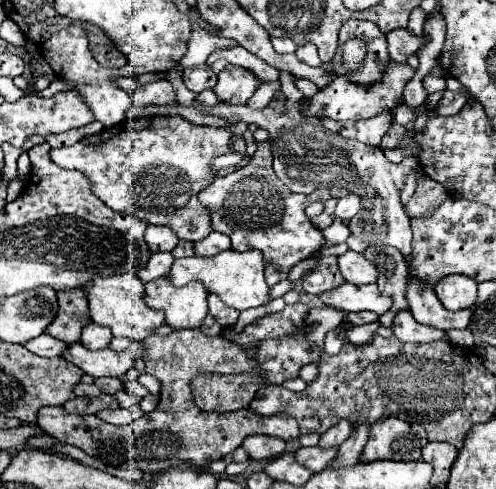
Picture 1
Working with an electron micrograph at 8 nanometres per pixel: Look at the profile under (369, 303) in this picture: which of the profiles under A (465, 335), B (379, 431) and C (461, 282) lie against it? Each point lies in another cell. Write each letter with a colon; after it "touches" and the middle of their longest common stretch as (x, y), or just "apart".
A: apart
B: apart
C: apart

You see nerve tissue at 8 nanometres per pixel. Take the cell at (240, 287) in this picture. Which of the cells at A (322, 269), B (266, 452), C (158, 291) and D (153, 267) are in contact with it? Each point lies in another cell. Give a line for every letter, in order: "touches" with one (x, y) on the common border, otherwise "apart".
A: apart
B: apart
C: touches (187, 283)
D: touches (171, 266)

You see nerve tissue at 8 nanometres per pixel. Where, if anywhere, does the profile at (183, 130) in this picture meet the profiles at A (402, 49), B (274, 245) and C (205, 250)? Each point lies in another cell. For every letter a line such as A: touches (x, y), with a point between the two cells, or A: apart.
A: apart
B: touches (203, 204)
C: touches (203, 237)

